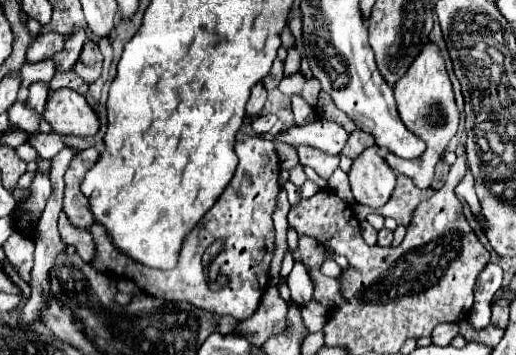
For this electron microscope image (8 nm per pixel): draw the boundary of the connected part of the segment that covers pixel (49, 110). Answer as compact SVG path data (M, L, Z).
M57 89L45 107L45 121L65 137L95 137L99 131L99 117L85 97L71 89Z

